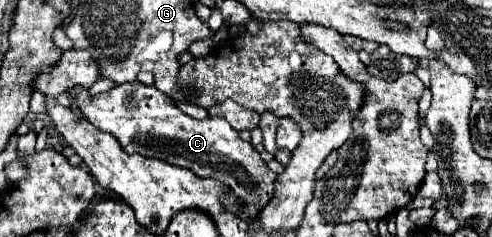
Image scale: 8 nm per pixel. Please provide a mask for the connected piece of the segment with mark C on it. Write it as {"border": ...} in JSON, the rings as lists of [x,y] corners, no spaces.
{"border":[[[139,81],[123,83],[97,95],[83,85],[71,87],[65,93],[71,95],[71,103],[81,109],[87,121],[101,131],[113,133],[129,155],[139,153],[143,157],[161,159],[189,169],[203,179],[219,179],[229,187],[229,191],[221,195],[221,203],[229,213],[251,219],[273,199],[277,175],[267,167],[253,143],[241,139],[241,135],[225,119],[193,119],[179,109],[175,99],[157,91],[157,87]]]}

